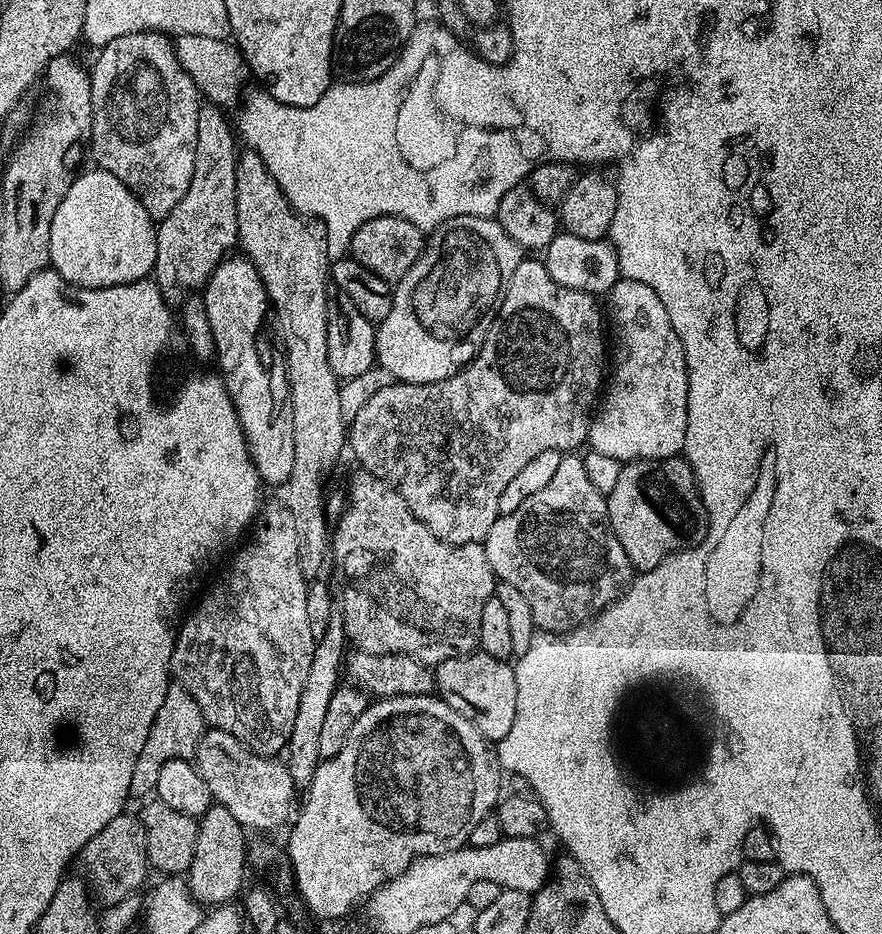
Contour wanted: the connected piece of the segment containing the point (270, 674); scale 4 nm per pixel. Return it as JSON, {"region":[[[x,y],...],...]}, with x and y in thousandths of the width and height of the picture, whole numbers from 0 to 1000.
{"region":[[[321,542],[303,544],[291,551],[283,573],[266,588],[268,596],[255,610],[254,618],[223,645],[222,652],[210,664],[207,661],[195,697],[193,724],[217,743],[220,752],[224,752],[239,778],[265,786],[270,794],[295,809],[312,810],[325,802],[333,782],[338,747],[342,747],[342,733],[347,731],[347,722],[351,722],[359,686],[351,679],[351,665],[347,658],[350,622],[346,621],[338,602],[338,567],[333,564],[333,550]]]}

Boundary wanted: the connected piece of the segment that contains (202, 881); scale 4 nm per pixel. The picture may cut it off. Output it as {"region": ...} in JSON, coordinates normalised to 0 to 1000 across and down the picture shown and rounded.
{"region":[[[241,860],[234,872],[226,875],[222,888],[224,901],[220,901],[220,923],[215,923],[211,935],[215,957],[229,970],[248,970],[266,965],[278,950],[277,929],[279,934],[281,925],[278,887],[265,872],[261,872],[261,867],[256,867],[256,863]]]}

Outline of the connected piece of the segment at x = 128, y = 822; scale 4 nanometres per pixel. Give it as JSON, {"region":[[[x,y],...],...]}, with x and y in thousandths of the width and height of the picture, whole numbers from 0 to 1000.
{"region":[[[137,872],[120,880],[120,884],[116,884],[116,889],[111,889],[111,893],[107,893],[102,901],[98,901],[90,920],[95,921],[94,937],[103,954],[110,960],[113,958],[118,966],[130,966],[147,957],[158,956],[158,951],[162,949],[168,934],[170,935],[162,877],[158,873]]]}

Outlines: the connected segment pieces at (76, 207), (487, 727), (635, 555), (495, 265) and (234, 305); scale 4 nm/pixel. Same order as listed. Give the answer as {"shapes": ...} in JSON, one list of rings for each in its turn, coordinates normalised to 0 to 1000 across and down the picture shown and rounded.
{"shapes":[[[[92,183],[83,192],[66,229],[61,229],[61,238],[57,238],[58,286],[90,308],[124,308],[171,297],[178,241],[161,216],[129,186],[103,183]]],[[[543,696],[502,707],[492,715],[492,737],[499,748],[532,771],[550,792],[565,794],[578,786],[587,756],[587,730],[577,708],[556,704],[556,700]]],[[[774,487],[749,493],[713,493],[696,525],[687,529],[689,561],[722,613],[736,612],[763,591],[794,582],[803,571],[803,551]]],[[[520,231],[499,240],[484,254],[469,285],[448,305],[442,336],[430,344],[426,353],[426,390],[442,396],[446,408],[459,411],[497,409],[527,394],[563,346],[574,306],[591,276],[592,267],[561,233]]],[[[260,272],[241,289],[240,296],[229,308],[229,316],[234,323],[234,336],[238,339],[238,353],[243,358],[245,381],[247,387],[249,385],[247,401],[265,430],[265,439],[270,443],[270,452],[277,461],[283,490],[300,519],[325,519],[329,507],[333,503],[333,448],[322,378],[314,372],[311,364],[308,369],[307,362],[299,360],[299,342],[303,338],[305,342],[306,338],[302,306],[288,281],[283,281],[276,272],[269,272],[269,274]]]]}

